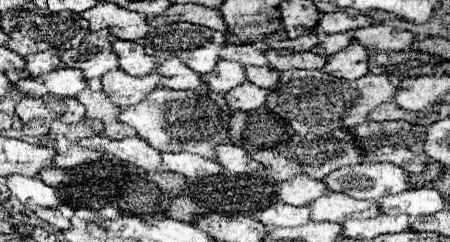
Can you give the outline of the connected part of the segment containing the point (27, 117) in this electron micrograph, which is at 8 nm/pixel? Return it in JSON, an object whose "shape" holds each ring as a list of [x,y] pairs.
{"shape":[[[46,95],[42,99],[22,99],[16,109],[16,117],[22,121],[22,131],[28,137],[42,137],[50,129],[54,119],[62,123],[80,123],[86,109],[74,97],[56,97]]]}

